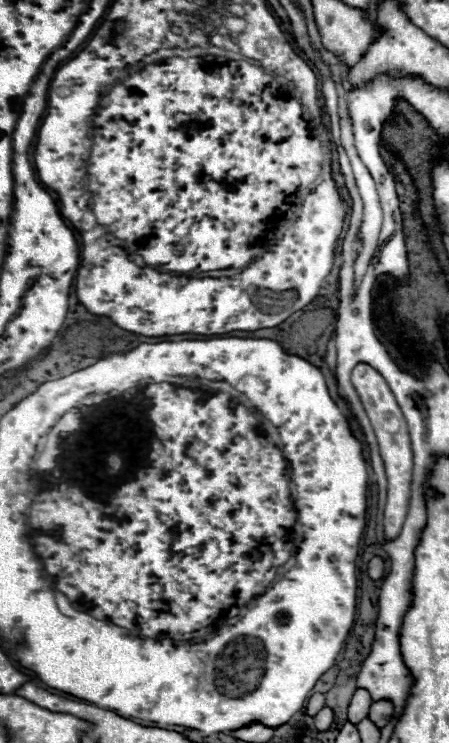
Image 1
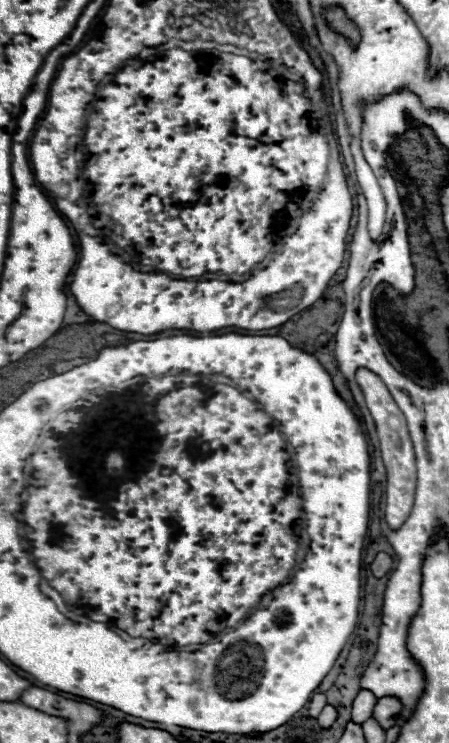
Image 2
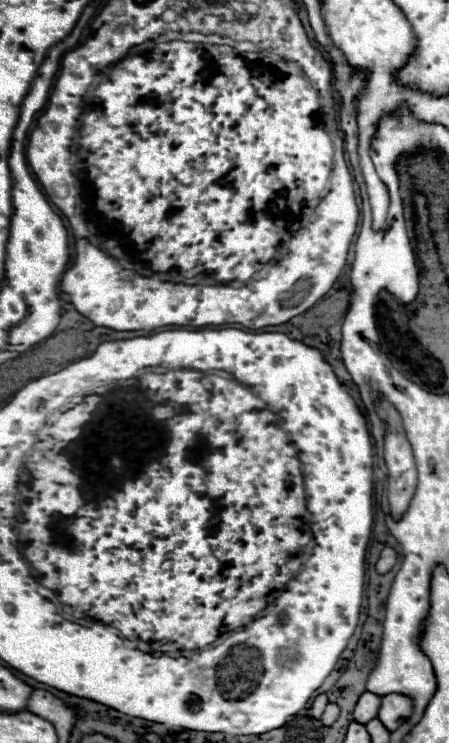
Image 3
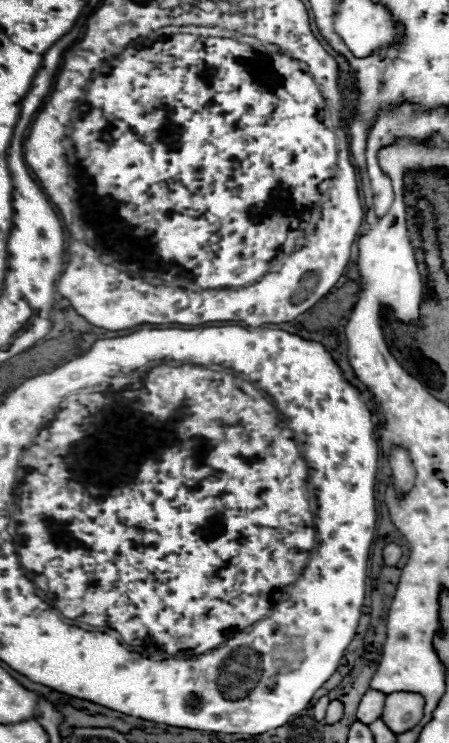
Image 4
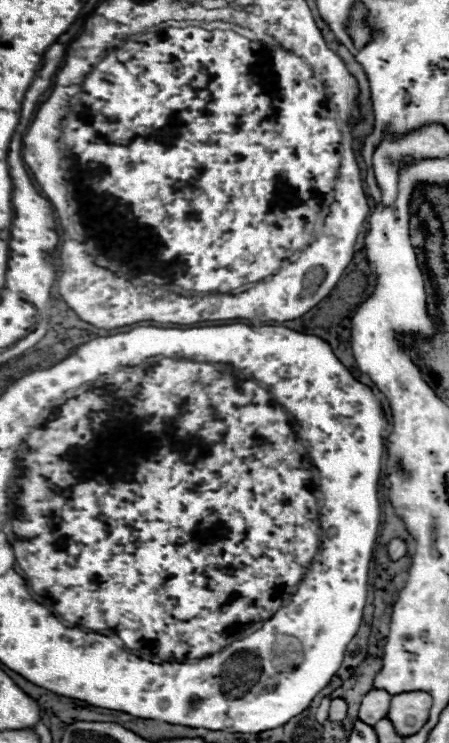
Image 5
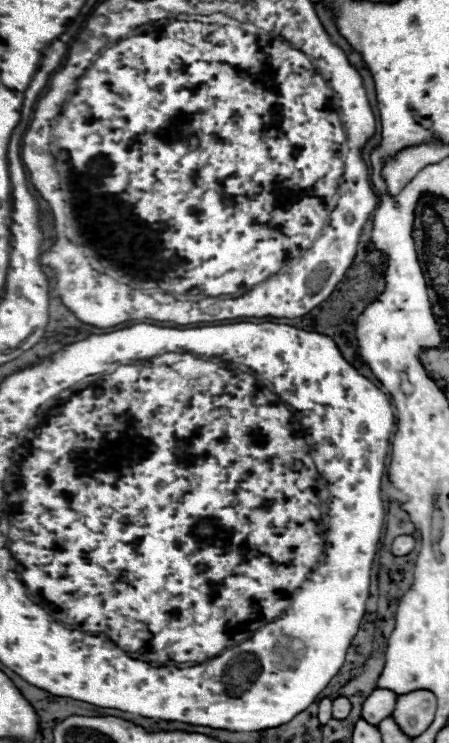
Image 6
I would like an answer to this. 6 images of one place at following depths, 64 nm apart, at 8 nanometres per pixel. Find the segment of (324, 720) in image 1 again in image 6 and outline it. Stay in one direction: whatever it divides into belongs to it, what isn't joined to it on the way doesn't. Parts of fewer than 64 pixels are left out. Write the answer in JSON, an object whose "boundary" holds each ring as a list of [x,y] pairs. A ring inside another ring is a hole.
{"boundary":[[[344,696],[336,698],[336,700],[334,700],[334,704],[332,704],[332,716],[334,716],[334,718],[338,718],[338,720],[346,718],[346,716],[350,714],[350,710],[352,710],[352,704],[350,704],[350,700],[348,700],[348,698],[344,698]]]}

